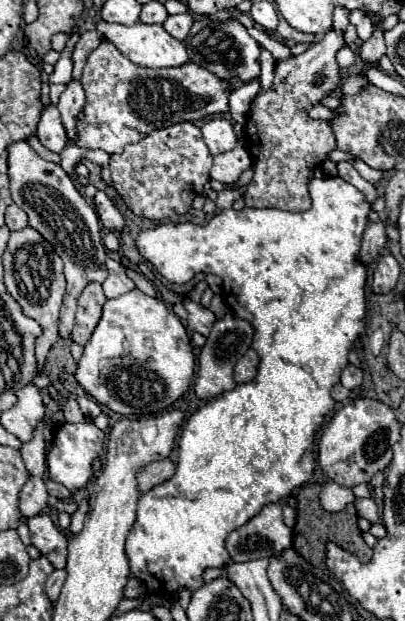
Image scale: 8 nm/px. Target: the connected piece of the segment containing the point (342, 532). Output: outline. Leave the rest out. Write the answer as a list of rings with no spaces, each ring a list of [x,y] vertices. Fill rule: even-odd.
[[[305,485],[299,489],[297,495],[297,525],[293,529],[293,549],[311,565],[323,567],[325,565],[325,543],[335,541],[337,545],[343,545],[347,551],[353,551],[361,561],[369,561],[373,555],[373,549],[363,541],[361,531],[357,527],[357,511],[355,505],[349,503],[343,511],[329,513],[319,503],[319,485]]]

